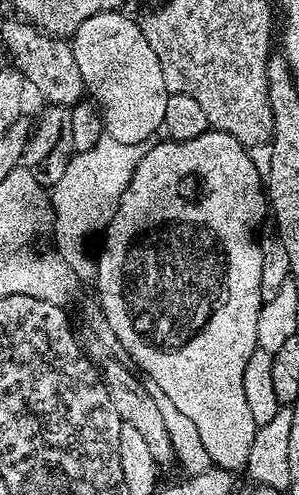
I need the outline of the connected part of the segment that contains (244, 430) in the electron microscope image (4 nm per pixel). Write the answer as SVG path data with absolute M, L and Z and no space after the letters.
M209 128L202 136L194 136L194 140L163 141L158 143L153 150L151 148L145 149L144 159L138 164L126 192L120 197L120 207L116 209L116 214L108 221L107 227L103 231L104 247L101 248L100 254L98 253L98 257L95 259L94 286L100 289L98 305L104 310L110 327L118 336L118 340L122 342L127 357L132 362L136 361L137 367L135 366L135 369L163 397L174 400L178 412L182 412L186 416L190 416L190 420L194 420L194 428L198 428L198 436L202 436L202 444L206 447L206 452L210 452L211 465L239 472L248 465L250 444L254 444L254 436L256 435L254 416L250 416L250 407L246 405L246 392L242 392L242 372L245 371L246 360L258 349L256 344L258 312L262 305L260 301L262 252L260 251L258 231L261 229L261 227L259 228L260 221L264 216L266 218L269 213L265 197L265 183L258 170L254 168L254 163L246 147L226 132Z

